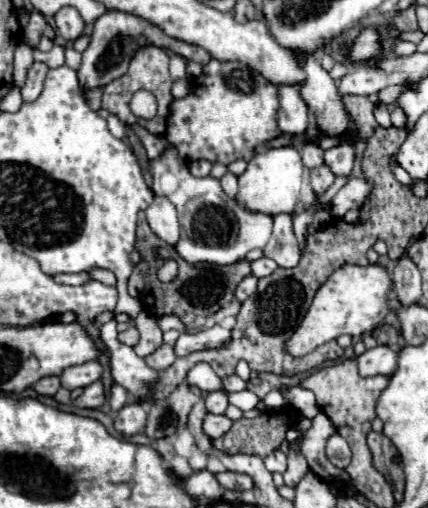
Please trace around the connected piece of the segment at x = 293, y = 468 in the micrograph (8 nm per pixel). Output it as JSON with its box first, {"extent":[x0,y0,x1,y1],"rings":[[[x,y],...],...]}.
{"extent":[284,440,308,486],"rings":[[[296,440],[294,444],[288,444],[288,468],[284,472],[284,482],[286,486],[296,486],[308,472],[308,464],[304,460],[304,456],[300,454],[300,440]]]}

